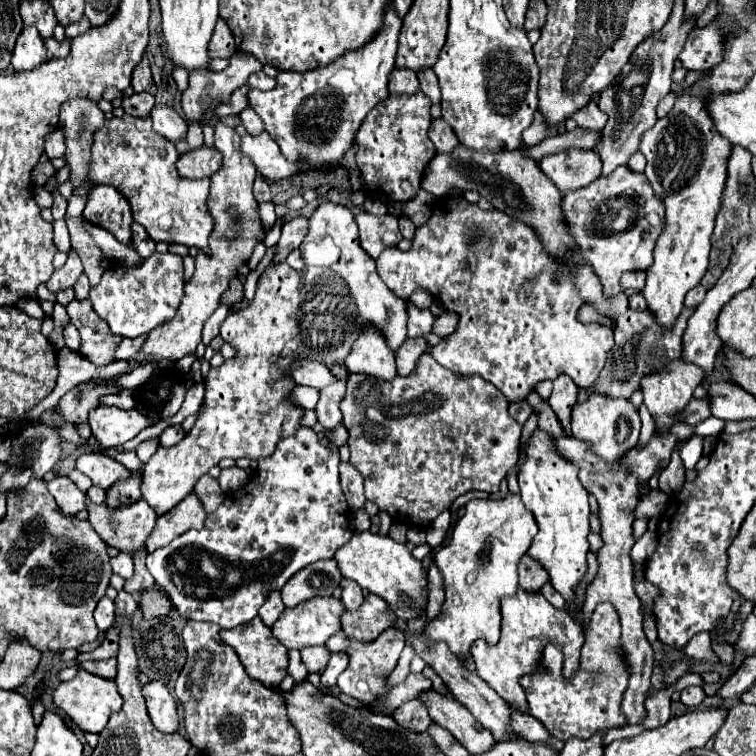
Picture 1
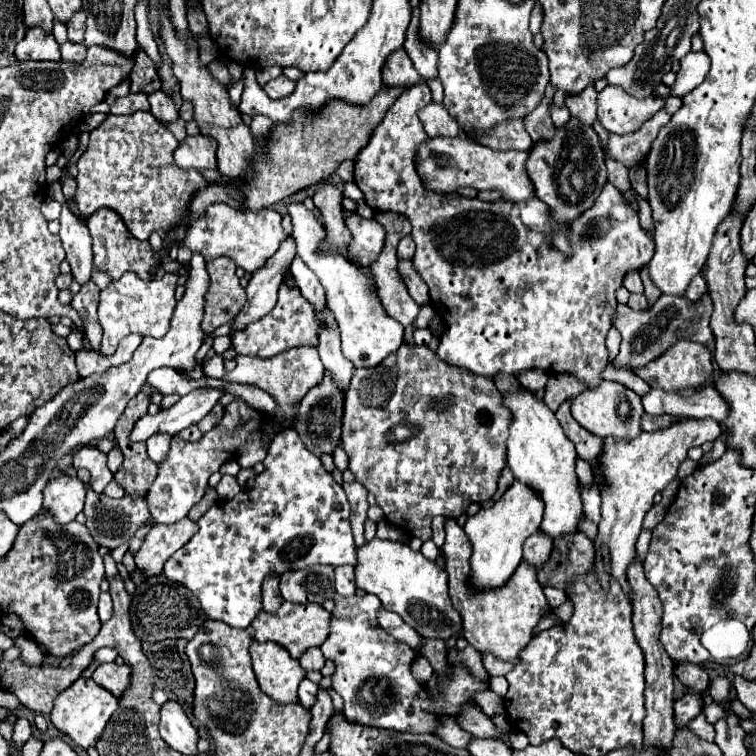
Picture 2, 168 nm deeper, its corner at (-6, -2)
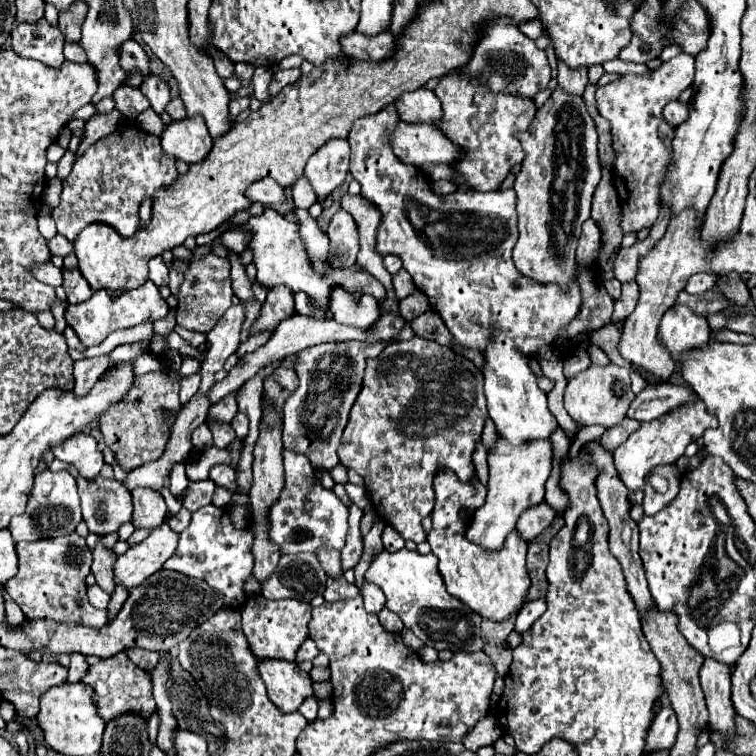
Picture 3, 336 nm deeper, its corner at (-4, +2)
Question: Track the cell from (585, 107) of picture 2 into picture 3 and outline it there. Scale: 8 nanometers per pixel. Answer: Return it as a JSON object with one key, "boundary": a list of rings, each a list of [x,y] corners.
{"boundary":[[[557,61],[557,81],[559,81],[559,87],[563,87],[565,91],[569,93],[575,93],[575,95],[583,95],[589,79],[587,79],[587,69],[571,69],[567,67],[565,63],[559,63]]]}

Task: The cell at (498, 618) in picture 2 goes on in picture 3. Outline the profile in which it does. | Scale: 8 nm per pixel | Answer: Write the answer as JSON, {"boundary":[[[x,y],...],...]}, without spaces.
{"boundary":[[[439,471],[433,489],[433,529],[427,535],[427,543],[431,545],[431,553],[439,559],[439,573],[447,585],[447,591],[481,617],[495,621],[507,619],[513,611],[519,611],[527,595],[527,587],[531,585],[525,567],[527,543],[519,539],[517,531],[511,531],[511,535],[507,535],[499,551],[487,551],[473,541],[467,541],[467,519],[457,511],[467,511],[467,515],[471,517],[473,511],[484,504],[487,489],[477,479],[475,483],[461,483],[453,471]]]}

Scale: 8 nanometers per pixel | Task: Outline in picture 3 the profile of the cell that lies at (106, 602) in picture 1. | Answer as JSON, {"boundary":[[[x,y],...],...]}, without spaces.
{"boundary":[[[95,583],[91,587],[87,587],[87,597],[89,597],[89,603],[97,609],[107,609],[107,603],[109,603],[109,595]]]}

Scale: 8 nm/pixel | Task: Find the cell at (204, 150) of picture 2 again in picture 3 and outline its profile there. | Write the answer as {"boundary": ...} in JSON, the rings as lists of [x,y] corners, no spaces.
{"boundary":[[[185,117],[171,121],[161,133],[163,151],[185,163],[201,161],[213,147],[213,139],[205,127],[203,117]]]}

